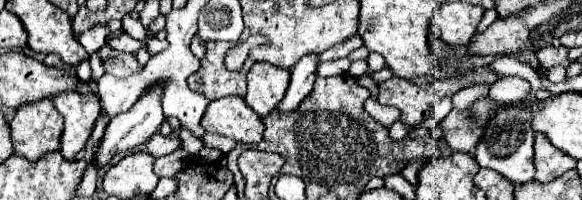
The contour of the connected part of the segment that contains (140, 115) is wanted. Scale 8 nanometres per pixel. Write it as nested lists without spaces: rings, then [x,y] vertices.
[[[161,87],[149,89],[127,113],[115,115],[101,139],[97,153],[99,167],[105,167],[121,153],[145,143],[157,133],[165,115],[161,111]]]

